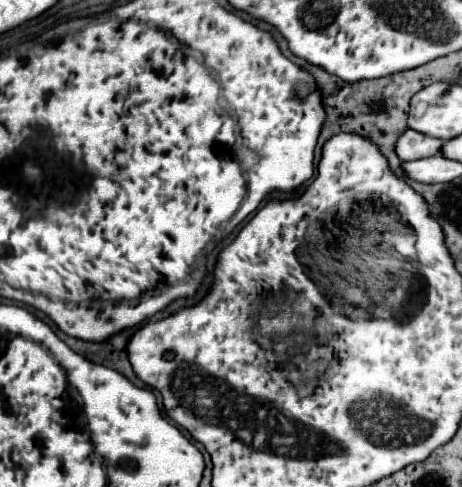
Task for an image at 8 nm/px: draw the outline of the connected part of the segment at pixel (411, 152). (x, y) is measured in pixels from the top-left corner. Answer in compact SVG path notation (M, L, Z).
M407 130L399 140L397 140L397 154L401 160L411 162L411 160L421 160L429 156L443 154L443 142L431 136L425 136L415 130Z

